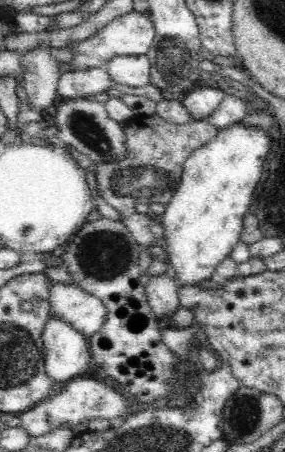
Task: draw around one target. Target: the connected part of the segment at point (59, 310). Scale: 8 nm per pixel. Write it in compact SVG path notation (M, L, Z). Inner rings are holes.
M56 282L50 289L50 312L70 324L84 337L90 337L102 331L108 315L105 303L98 300L98 297L75 285Z

